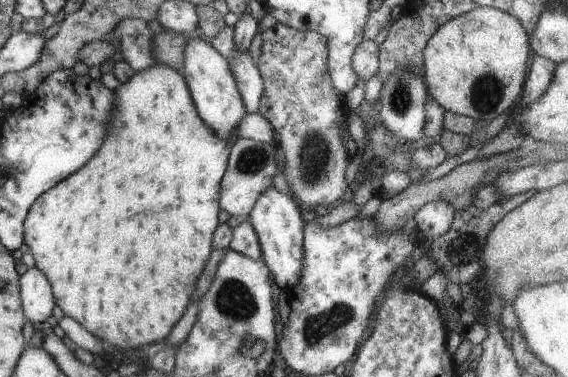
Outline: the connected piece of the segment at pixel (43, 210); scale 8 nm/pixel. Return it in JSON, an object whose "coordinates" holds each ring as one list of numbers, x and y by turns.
{"coordinates":[[156,63,144,70,135,71,126,82,120,83,114,90,111,104,113,116,109,122,109,134,105,136,97,154,93,154,93,158,89,158,81,168,43,192,29,208,23,222,23,248,31,253,35,259,35,267,47,278,54,302,63,311,64,316,73,318,87,332,101,338,105,343,124,351,131,351,163,341,188,306,189,296,195,290,195,280,201,274,212,251,211,240,218,226,217,217,220,211,219,184,226,170,230,148,225,140,216,136,199,118,185,80,167,64]]}

